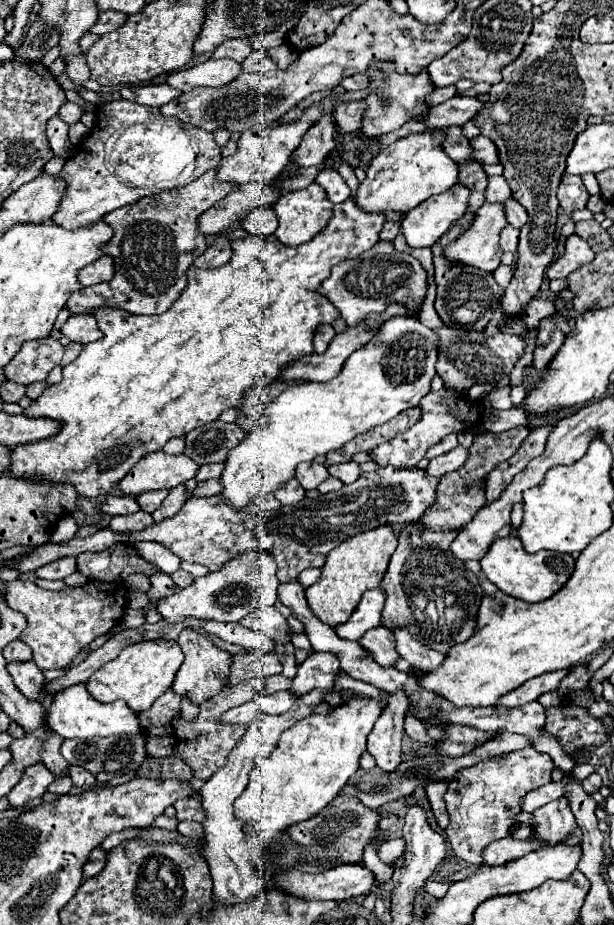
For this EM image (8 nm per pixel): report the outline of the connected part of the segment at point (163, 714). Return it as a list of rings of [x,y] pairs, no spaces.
[[[172,690],[164,692],[152,704],[152,708],[136,714],[136,718],[140,722],[140,728],[146,728],[146,726],[166,726],[168,720],[172,720],[180,712],[180,702],[182,702],[182,698],[176,696]]]

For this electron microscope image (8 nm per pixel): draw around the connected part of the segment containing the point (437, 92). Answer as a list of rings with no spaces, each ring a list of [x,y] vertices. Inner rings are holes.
[[[456,86],[434,88],[434,90],[432,90],[432,94],[428,94],[428,96],[426,96],[426,106],[428,106],[428,108],[432,108],[432,106],[436,106],[436,104],[442,104],[442,102],[446,102],[446,100],[454,98],[454,96],[456,96]]]

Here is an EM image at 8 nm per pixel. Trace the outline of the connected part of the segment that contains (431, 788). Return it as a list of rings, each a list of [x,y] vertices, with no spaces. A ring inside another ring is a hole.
[[[440,780],[440,782],[430,782],[430,784],[424,786],[426,798],[428,798],[428,802],[430,802],[430,808],[432,808],[432,812],[434,812],[436,822],[438,822],[440,828],[446,828],[446,826],[448,826],[448,812],[446,812],[446,804],[444,804],[444,800],[442,800],[442,794],[446,792],[446,786],[448,786],[448,784],[446,784],[444,780]]]

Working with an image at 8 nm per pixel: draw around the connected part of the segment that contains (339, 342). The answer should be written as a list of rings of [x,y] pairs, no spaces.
[[[390,304],[390,306],[388,306],[388,312],[384,312],[384,316],[376,316],[376,320],[368,320],[368,324],[356,324],[356,328],[346,328],[344,332],[336,334],[324,354],[316,354],[316,352],[314,352],[314,354],[310,354],[310,356],[304,356],[304,358],[292,362],[292,364],[282,372],[280,380],[294,380],[294,378],[314,380],[314,382],[332,380],[332,378],[342,370],[346,358],[348,358],[352,352],[360,350],[364,344],[368,344],[368,340],[378,332],[378,328],[380,328],[386,320],[390,320],[390,318],[394,318],[394,316],[410,316],[410,312],[404,312],[404,308],[400,308],[400,304]]]

